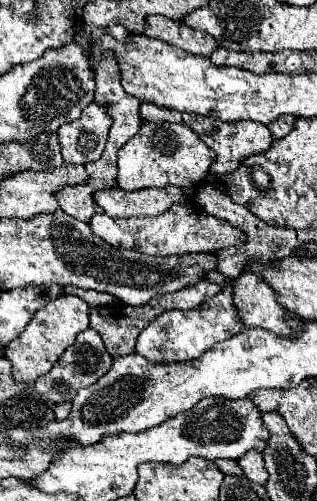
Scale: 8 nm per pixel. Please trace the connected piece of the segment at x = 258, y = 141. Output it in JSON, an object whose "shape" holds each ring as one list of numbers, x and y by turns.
{"shape":[[141,104,139,112,141,112,141,118,149,120,149,122,151,120,153,122,181,122,181,124,189,126,217,154,217,160,211,166,211,172,215,176,235,170,245,156,265,152,273,142,269,128,265,124,259,124,259,122,221,122,221,120,215,120,215,118,203,118,199,114,187,114,187,112,175,112,175,110,159,108,155,104]]}

